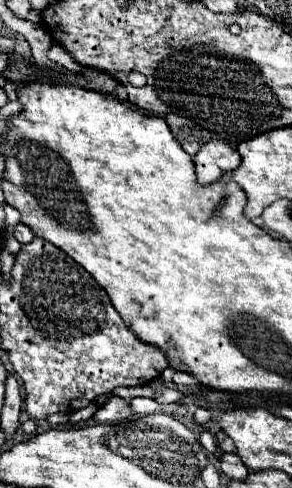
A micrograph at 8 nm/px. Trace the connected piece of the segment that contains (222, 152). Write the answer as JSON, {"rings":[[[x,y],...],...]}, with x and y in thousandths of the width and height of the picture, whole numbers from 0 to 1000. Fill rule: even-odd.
{"rings":[[[723,287],[688,299],[661,324],[682,377],[709,381],[743,373],[771,352],[805,348],[825,336],[825,320],[805,303],[757,287]]]}

